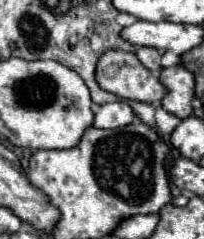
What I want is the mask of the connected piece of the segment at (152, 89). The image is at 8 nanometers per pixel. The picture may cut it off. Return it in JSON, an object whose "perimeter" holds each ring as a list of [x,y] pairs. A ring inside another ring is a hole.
{"perimeter":[[[103,52],[95,68],[95,80],[103,90],[125,100],[161,102],[165,96],[165,86],[137,62],[133,52]]]}

